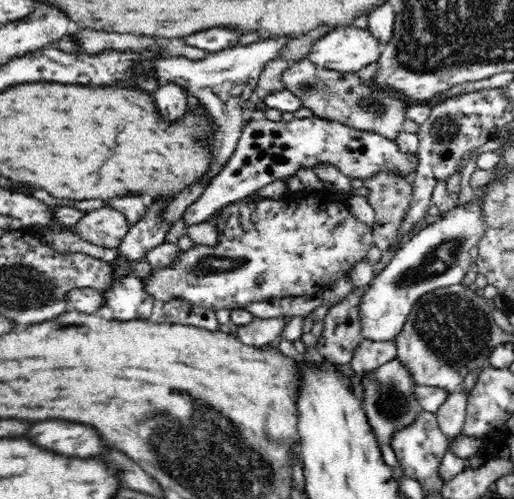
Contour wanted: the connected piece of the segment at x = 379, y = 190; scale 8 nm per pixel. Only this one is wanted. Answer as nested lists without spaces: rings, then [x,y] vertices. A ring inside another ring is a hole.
[[[382,172],[365,179],[363,186],[370,191],[366,199],[376,212],[373,245],[384,252],[398,239],[398,229],[410,208],[412,185],[404,177]]]

